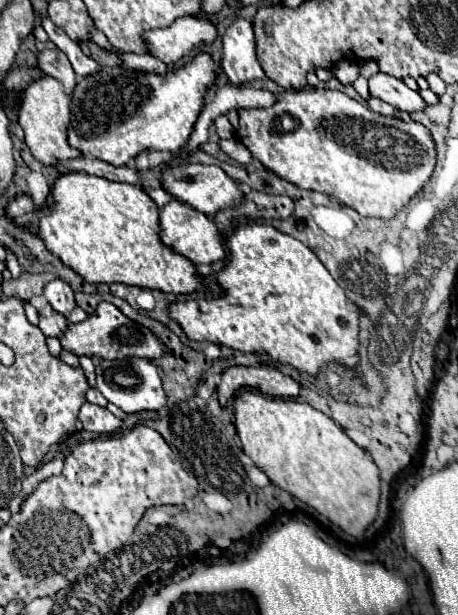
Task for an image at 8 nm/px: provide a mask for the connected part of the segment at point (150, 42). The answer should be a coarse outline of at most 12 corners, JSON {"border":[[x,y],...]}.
{"border":[[181,17],[143,33],[147,53],[175,65],[199,43],[215,25]]}

